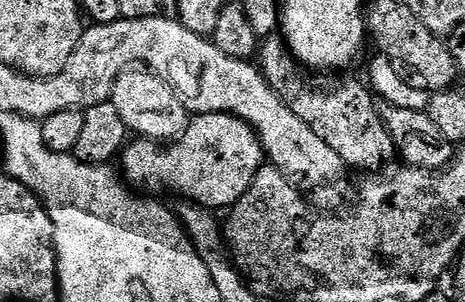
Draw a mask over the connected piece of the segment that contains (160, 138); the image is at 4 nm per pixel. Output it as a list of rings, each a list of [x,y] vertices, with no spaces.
[[[147,68],[123,70],[114,84],[110,100],[129,131],[144,140],[167,144],[179,138],[190,121],[188,110],[178,104],[178,96],[174,96],[172,89]]]

